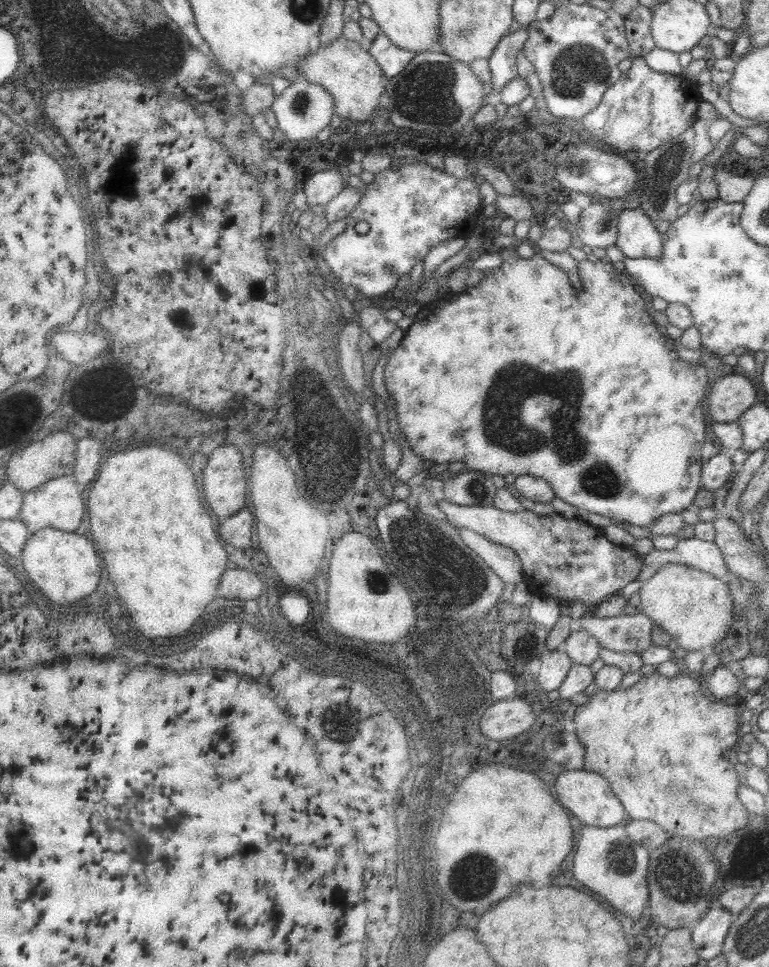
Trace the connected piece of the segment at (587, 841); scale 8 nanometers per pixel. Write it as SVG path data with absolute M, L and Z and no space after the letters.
M625 823L609 827L582 824L580 840L576 842L572 860L574 880L590 888L594 894L602 896L610 906L634 921L644 917L647 909L649 854L646 848L631 842L625 833Z

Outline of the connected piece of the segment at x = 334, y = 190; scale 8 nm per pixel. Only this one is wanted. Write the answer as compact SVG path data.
M325 169L310 176L304 183L303 189L307 205L322 205L331 201L342 189L345 181L336 169Z

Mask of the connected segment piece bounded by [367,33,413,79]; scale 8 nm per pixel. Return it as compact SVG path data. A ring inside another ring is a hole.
M379 33L371 41L370 48L367 51L378 62L382 74L388 79L403 72L413 57L410 51L398 48L383 33Z

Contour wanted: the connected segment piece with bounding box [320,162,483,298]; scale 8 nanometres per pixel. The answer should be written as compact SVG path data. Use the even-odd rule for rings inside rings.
M426 162L401 165L396 171L384 169L374 176L371 184L366 185L356 208L343 218L346 229L321 248L320 256L345 288L354 286L362 295L376 298L392 291L400 277L408 275L418 262L423 262L432 246L452 238L467 238L476 228L482 210L478 184L473 178L457 178L448 174L447 170L434 169ZM360 220L370 224L366 234L359 234L354 229Z

